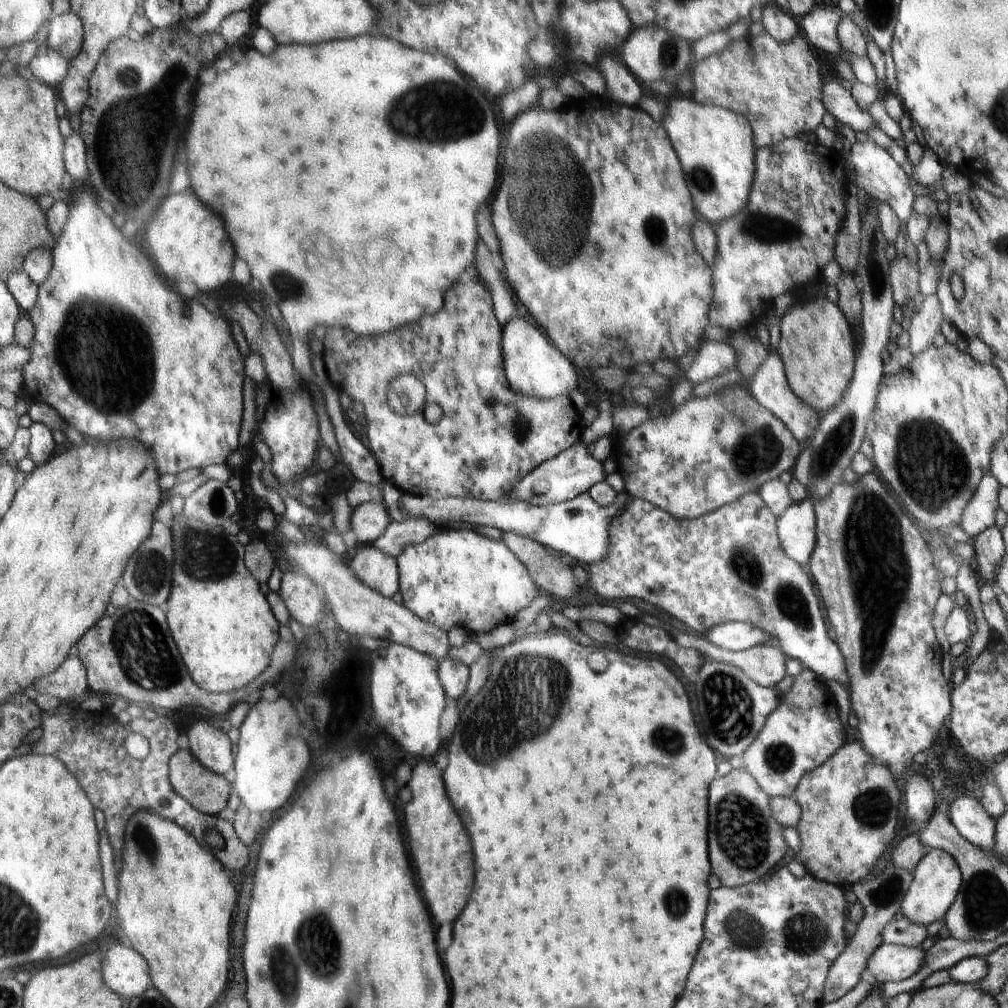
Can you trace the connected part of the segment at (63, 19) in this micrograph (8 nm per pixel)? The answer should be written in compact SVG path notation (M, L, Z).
M70 10L52 18L47 44L54 50L66 53L69 58L82 52L83 21L79 15Z

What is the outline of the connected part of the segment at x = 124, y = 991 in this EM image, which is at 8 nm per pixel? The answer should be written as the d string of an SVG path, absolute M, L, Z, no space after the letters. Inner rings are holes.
M116 944L104 954L104 978L108 978L108 986L120 996L142 996L152 982L148 972L146 960L132 948Z

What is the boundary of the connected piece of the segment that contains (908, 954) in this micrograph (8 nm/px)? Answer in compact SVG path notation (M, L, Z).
M882 943L869 954L864 974L876 983L897 983L914 976L926 955L920 947Z

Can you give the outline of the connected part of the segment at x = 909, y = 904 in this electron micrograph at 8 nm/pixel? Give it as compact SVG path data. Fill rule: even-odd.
M936 848L924 855L913 873L915 874L913 881L901 901L900 914L917 925L927 927L945 918L945 914L952 906L955 896L962 886L961 870L950 854Z

